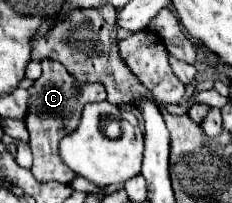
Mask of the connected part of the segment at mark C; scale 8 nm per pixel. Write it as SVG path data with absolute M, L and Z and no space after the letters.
M41 60L43 74L33 82L33 86L27 90L29 92L29 110L25 116L25 126L29 132L31 140L31 150L33 150L33 166L31 172L37 180L49 182L57 180L63 184L69 184L75 176L73 170L69 170L57 152L57 144L61 136L65 136L65 128L73 130L79 124L81 110L87 102L99 102L105 100L105 86L101 84L79 84L67 70L61 66L57 60Z

